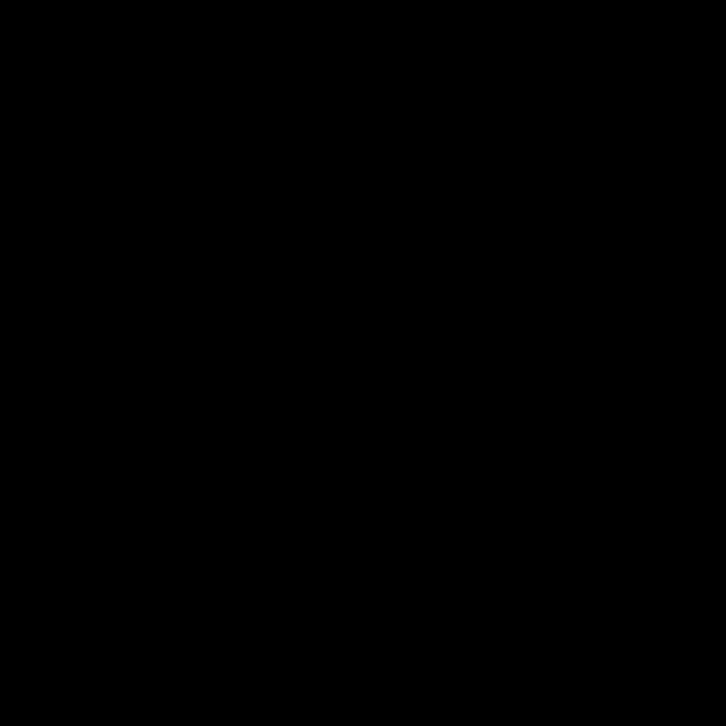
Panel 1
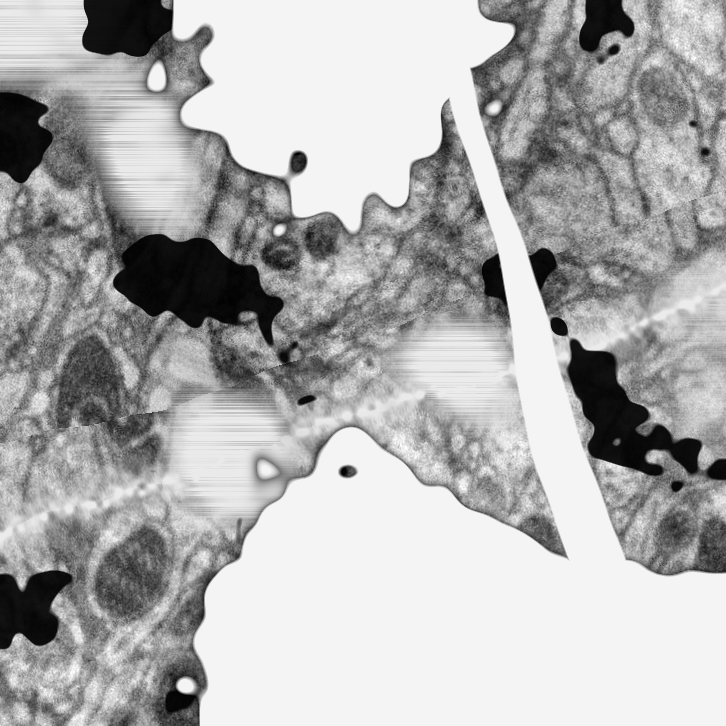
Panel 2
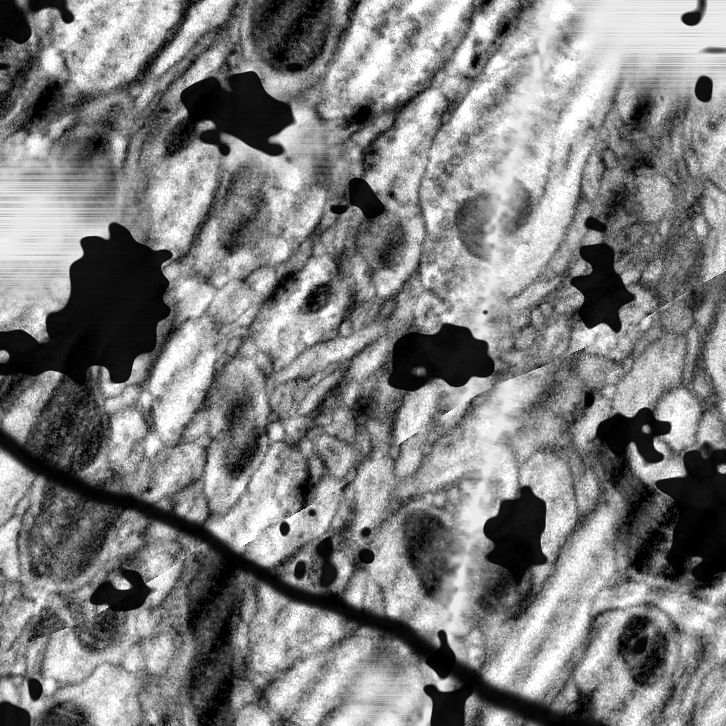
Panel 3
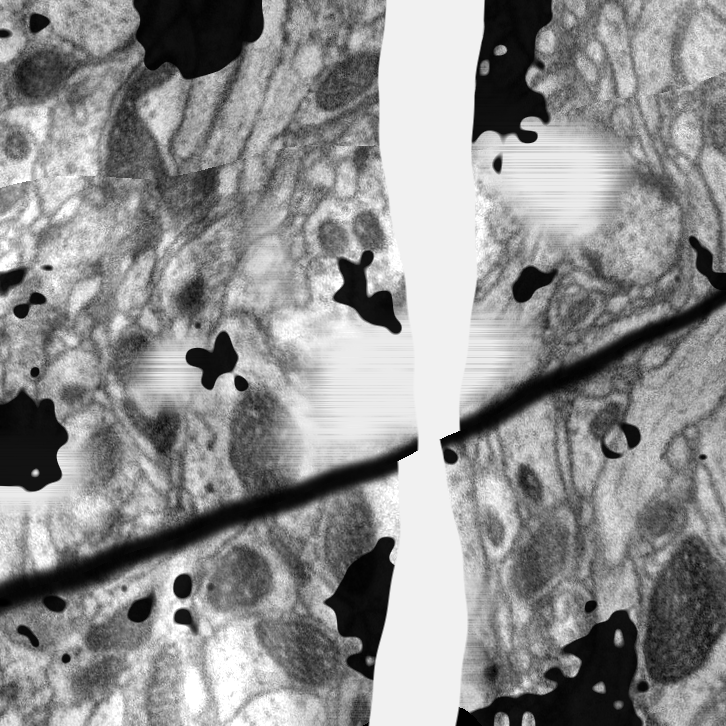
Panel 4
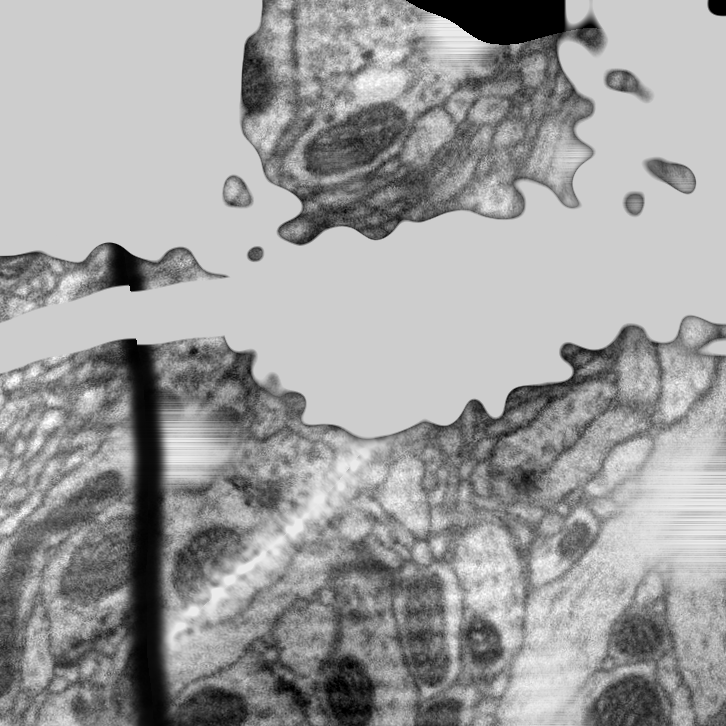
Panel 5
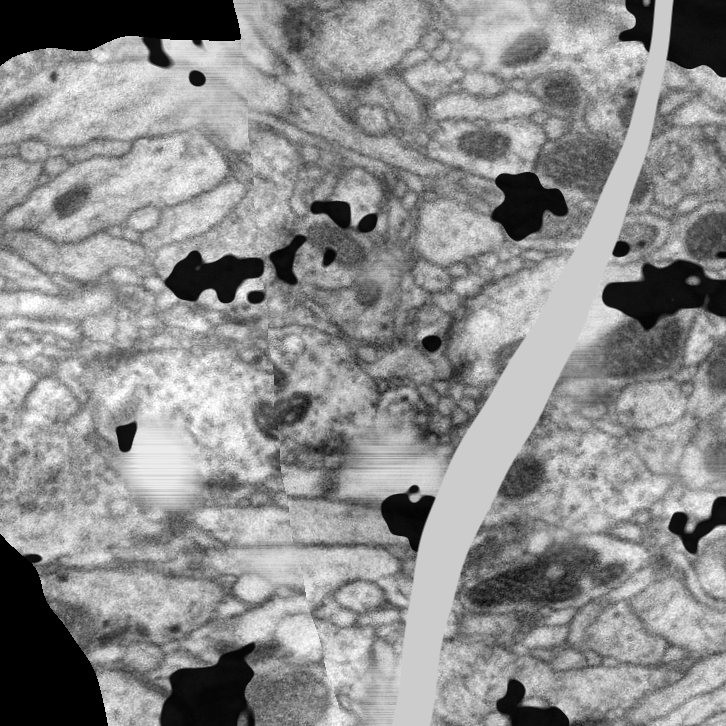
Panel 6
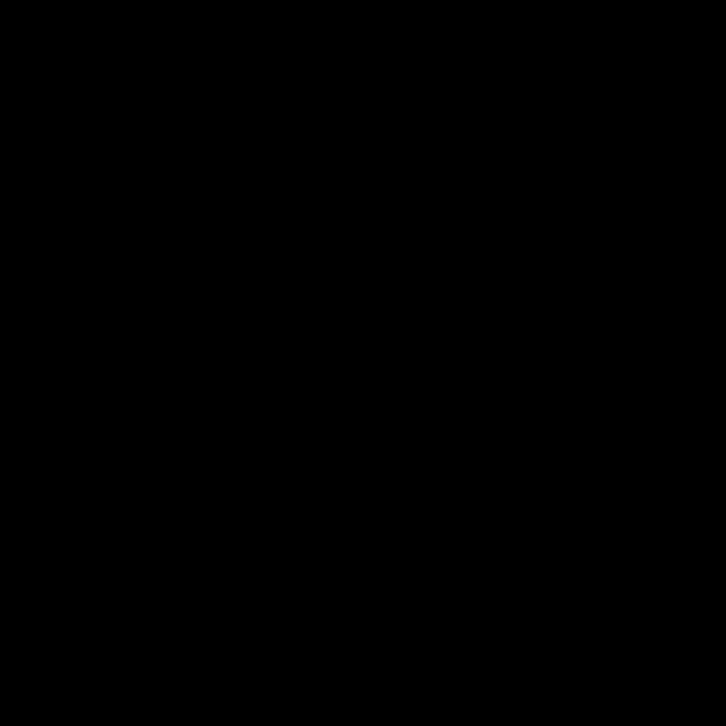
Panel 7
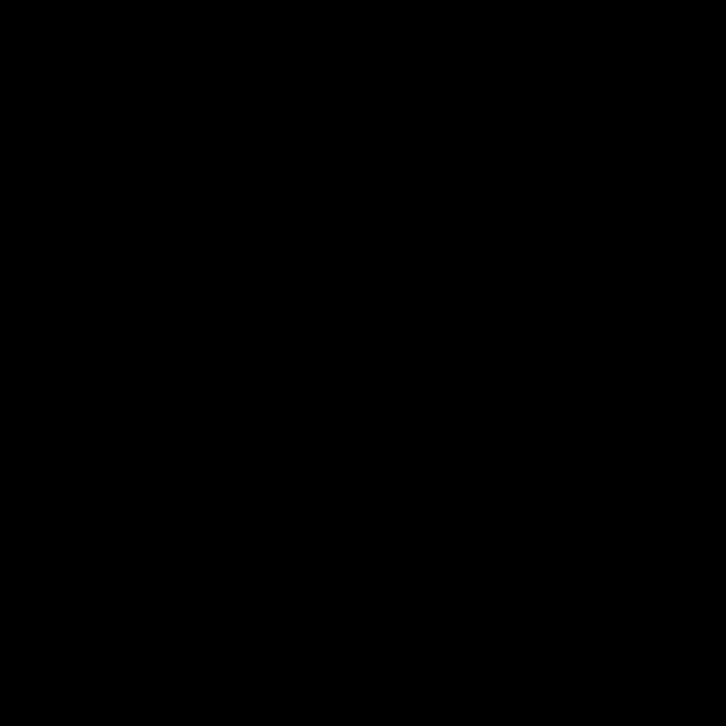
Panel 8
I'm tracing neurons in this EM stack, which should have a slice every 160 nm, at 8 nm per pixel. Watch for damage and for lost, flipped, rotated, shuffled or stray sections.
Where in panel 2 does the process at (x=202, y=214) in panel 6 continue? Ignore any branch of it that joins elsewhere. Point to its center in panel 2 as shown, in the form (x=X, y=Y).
(x=630, y=206)

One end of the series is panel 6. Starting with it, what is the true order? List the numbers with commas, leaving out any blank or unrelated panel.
6, 2, 4, 5, 3

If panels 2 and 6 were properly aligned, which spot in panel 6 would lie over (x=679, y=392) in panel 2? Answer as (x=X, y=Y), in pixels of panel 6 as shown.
(x=408, y=112)

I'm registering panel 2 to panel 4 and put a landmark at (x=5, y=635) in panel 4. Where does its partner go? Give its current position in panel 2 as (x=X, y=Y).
(x=27, y=670)

